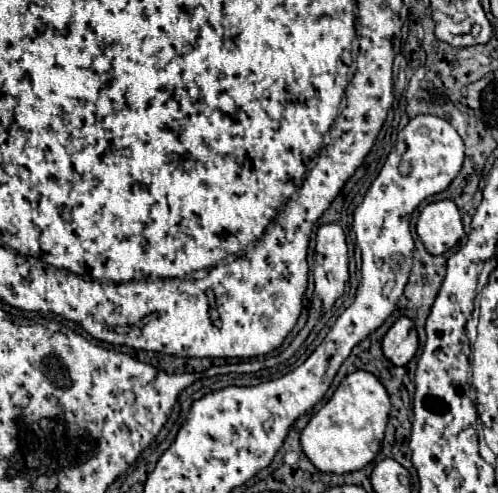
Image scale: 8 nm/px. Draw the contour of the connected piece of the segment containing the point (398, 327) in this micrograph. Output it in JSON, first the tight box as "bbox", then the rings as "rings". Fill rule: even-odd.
{"bbox":[383,316,419,366],"rings":[[[401,316],[383,338],[383,354],[395,364],[405,366],[417,352],[419,338],[413,322],[407,316]]]}

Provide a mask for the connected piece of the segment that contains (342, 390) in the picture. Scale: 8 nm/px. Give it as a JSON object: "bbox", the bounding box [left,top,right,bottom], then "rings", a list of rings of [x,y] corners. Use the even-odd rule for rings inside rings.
{"bbox":[301,370,391,474],"rings":[[[365,370],[347,374],[335,394],[311,416],[301,432],[301,446],[305,456],[321,472],[347,474],[361,470],[373,462],[385,434],[391,400],[377,376]]]}

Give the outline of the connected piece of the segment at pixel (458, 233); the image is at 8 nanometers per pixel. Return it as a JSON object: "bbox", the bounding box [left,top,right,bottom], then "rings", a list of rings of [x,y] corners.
{"bbox":[417,200,465,254],"rings":[[[453,200],[429,202],[417,220],[417,234],[429,254],[445,254],[465,236],[459,208]]]}

